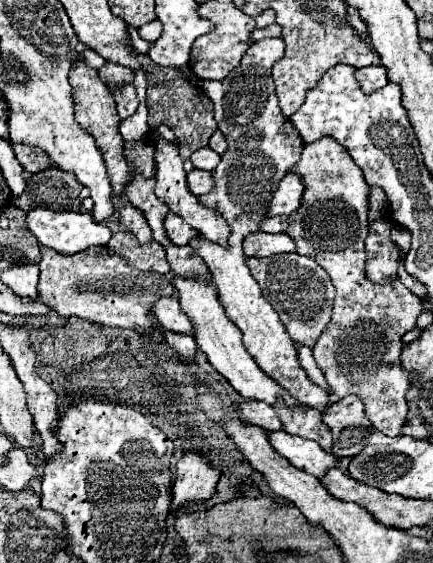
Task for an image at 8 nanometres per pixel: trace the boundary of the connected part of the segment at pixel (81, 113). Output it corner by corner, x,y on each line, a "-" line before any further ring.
79,54
77,62
75,62
75,68
71,68
71,72
69,72
69,84
71,84
73,96
75,96
75,118
83,126
83,130
95,138
95,144
97,144
97,148
101,150
101,154
105,158
107,174
111,178
113,192
119,196
121,190
127,186
127,180
129,180
129,164
125,162
125,156
123,156
123,138
121,138
121,134
117,130
121,118
119,118
117,110
115,110
113,94
99,80
97,70
85,64
83,54

